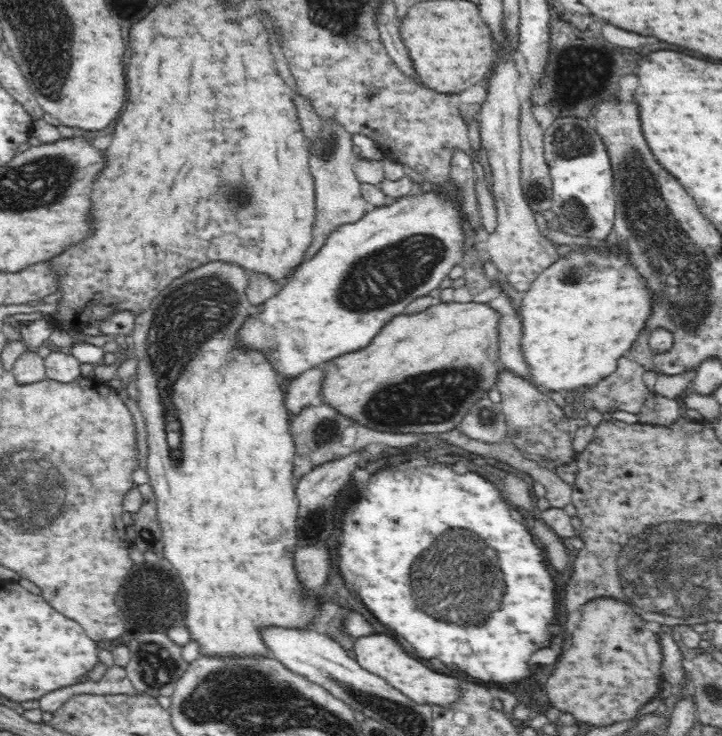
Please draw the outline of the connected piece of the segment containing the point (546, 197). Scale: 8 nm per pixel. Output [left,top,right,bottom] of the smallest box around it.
[520,98,553,211]

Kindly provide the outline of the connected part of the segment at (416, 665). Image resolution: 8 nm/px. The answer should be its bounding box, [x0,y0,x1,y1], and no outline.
[354,634,460,707]

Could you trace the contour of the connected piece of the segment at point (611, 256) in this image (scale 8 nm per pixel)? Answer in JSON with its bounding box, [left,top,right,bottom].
[520,250,652,395]

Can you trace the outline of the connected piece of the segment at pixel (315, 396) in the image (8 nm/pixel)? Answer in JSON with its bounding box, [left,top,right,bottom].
[283,366,325,418]

